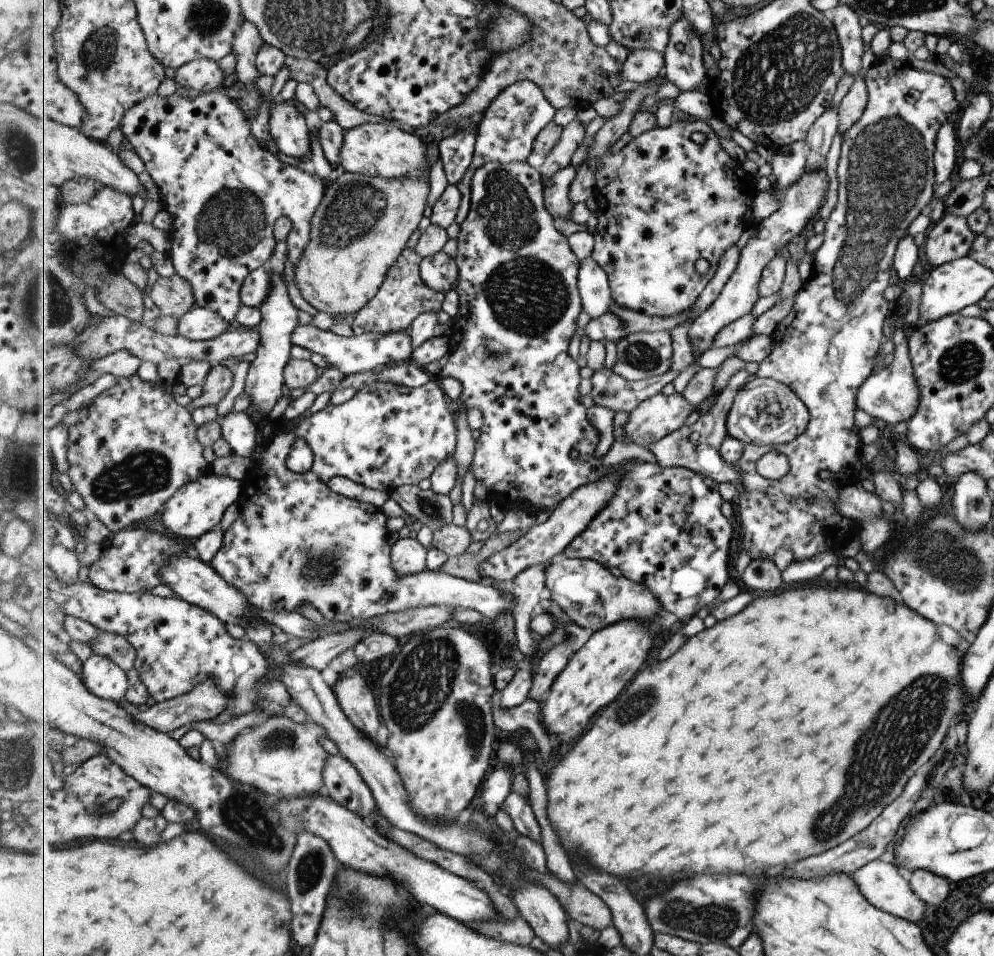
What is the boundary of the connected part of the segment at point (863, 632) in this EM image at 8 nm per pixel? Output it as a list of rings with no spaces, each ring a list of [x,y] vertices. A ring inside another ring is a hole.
[[[791,586],[784,587],[779,590],[779,594],[769,594],[769,596],[757,597],[749,606],[746,606],[741,612],[736,615],[731,615],[722,621],[717,621],[712,627],[706,628],[701,634],[692,636],[685,644],[665,662],[656,661],[657,664],[645,667],[639,674],[637,680],[633,679],[633,684],[629,683],[629,688],[625,688],[625,692],[613,702],[609,704],[609,708],[605,708],[601,712],[601,716],[595,720],[593,728],[578,740],[572,748],[567,752],[567,756],[561,759],[559,763],[553,767],[546,776],[546,783],[549,795],[548,817],[552,822],[552,828],[555,828],[557,834],[562,840],[563,846],[568,850],[570,858],[575,855],[581,855],[590,865],[597,867],[600,871],[607,871],[615,876],[626,876],[635,878],[637,874],[653,874],[653,876],[679,876],[679,872],[683,872],[685,876],[691,874],[707,874],[709,870],[715,874],[727,874],[727,872],[737,872],[737,874],[747,874],[750,877],[763,876],[763,874],[773,871],[784,870],[787,867],[799,863],[800,860],[811,855],[821,854],[823,851],[829,850],[860,830],[863,830],[876,816],[881,814],[881,811],[887,804],[893,802],[899,793],[903,790],[905,783],[913,776],[913,774],[923,770],[925,764],[933,756],[937,750],[941,748],[941,742],[945,739],[947,728],[954,724],[958,719],[963,717],[963,686],[962,682],[957,680],[960,675],[959,665],[961,660],[957,658],[955,648],[947,645],[939,639],[939,634],[935,629],[935,624],[929,619],[926,619],[920,614],[913,614],[905,604],[897,604],[889,598],[881,598],[875,596],[871,592],[863,592],[859,588],[851,588],[851,586]]]

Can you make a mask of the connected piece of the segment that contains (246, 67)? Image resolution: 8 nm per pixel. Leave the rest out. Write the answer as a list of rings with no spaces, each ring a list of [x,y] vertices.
[[[245,19],[236,32],[233,54],[237,57],[236,78],[247,85],[247,88],[250,84],[253,86],[253,80],[261,75],[256,67],[256,58],[265,43],[258,26]]]

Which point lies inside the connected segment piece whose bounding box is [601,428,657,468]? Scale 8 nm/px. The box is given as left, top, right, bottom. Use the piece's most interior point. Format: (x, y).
(623, 450)

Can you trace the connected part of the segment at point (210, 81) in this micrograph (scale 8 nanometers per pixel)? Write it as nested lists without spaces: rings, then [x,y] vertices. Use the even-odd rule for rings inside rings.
[[[197,59],[178,68],[173,79],[183,92],[191,89],[210,93],[228,83],[228,75],[216,60]]]

